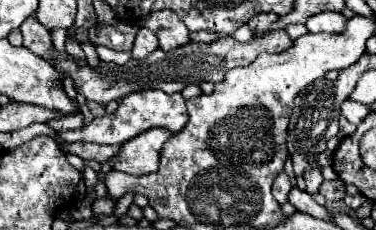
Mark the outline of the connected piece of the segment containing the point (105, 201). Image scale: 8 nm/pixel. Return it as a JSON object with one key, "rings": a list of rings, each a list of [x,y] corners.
{"rings":[[[98,198],[98,200],[94,200],[94,204],[92,204],[92,212],[94,214],[112,214],[114,212],[114,200],[110,200],[110,198]]]}

